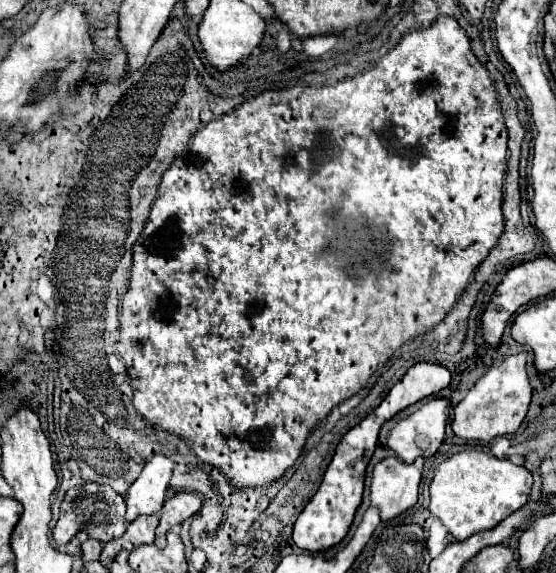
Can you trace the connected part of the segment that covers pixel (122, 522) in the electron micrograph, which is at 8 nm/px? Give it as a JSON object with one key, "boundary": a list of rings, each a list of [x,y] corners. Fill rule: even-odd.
{"boundary":[[[87,483],[83,487],[69,489],[65,493],[65,499],[61,503],[61,517],[53,529],[53,539],[57,545],[69,543],[69,539],[77,531],[87,531],[89,537],[99,539],[103,543],[117,539],[125,533],[127,529],[127,519],[125,519],[125,499],[97,499],[97,483]]]}

